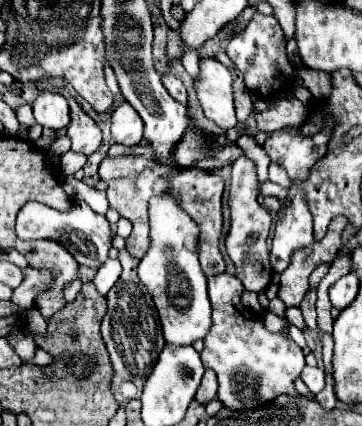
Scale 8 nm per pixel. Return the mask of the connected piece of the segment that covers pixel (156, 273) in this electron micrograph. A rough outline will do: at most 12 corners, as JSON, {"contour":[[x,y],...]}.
{"contour":[[171,197],[149,201],[139,279],[165,341],[211,329],[199,227]]}

